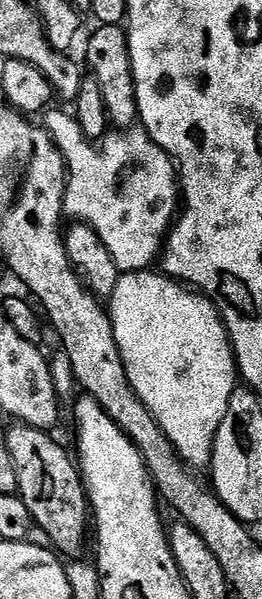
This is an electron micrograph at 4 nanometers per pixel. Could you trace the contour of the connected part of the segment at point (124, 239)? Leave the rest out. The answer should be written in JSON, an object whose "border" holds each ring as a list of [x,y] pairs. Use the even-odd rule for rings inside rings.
{"border":[[[49,110],[42,123],[56,143],[56,148],[64,155],[66,182],[64,184],[64,209],[73,220],[88,223],[102,237],[102,245],[110,249],[114,265],[121,273],[146,271],[152,262],[161,258],[168,232],[172,230],[178,215],[178,200],[181,198],[178,186],[178,172],[174,161],[149,137],[143,126],[135,125],[127,129],[109,133],[100,140],[98,146],[89,143],[78,121],[64,111]]]}

